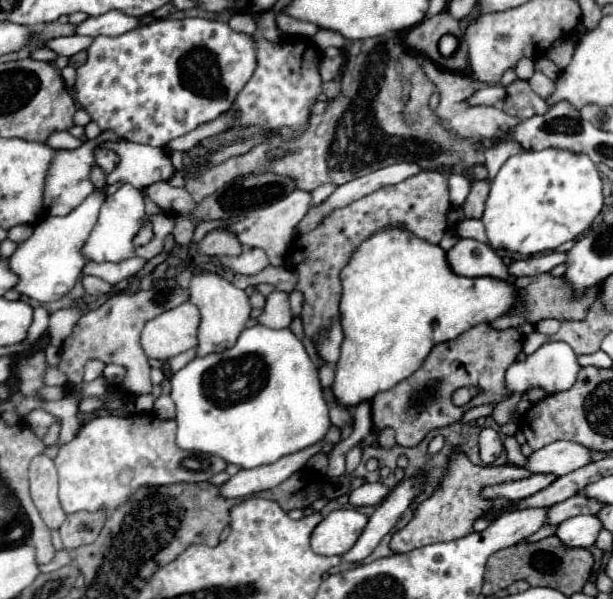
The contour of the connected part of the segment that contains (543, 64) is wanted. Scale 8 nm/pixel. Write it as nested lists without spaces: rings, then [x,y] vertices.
[[[542,57],[535,61],[535,70],[541,70],[552,80],[556,80],[560,72],[559,68],[546,57]]]

